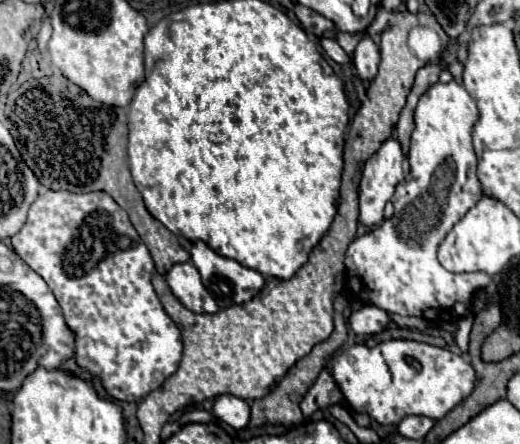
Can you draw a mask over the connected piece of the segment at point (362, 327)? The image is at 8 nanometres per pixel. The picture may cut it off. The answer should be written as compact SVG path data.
M364 306L350 316L350 326L354 334L360 334L360 336L382 332L388 322L390 322L388 312L378 306Z

